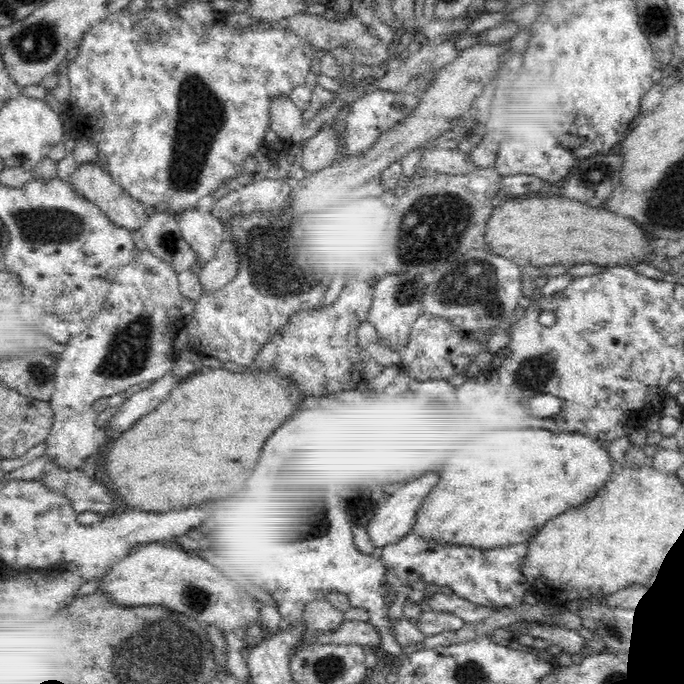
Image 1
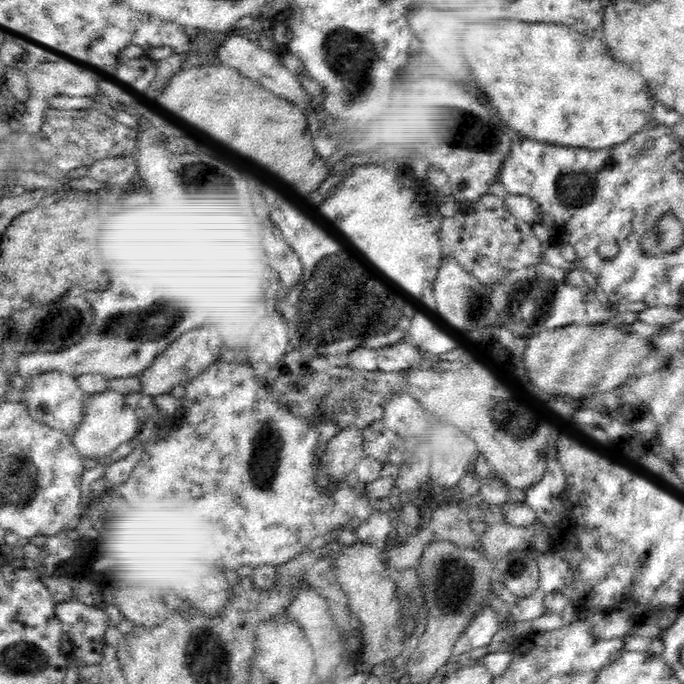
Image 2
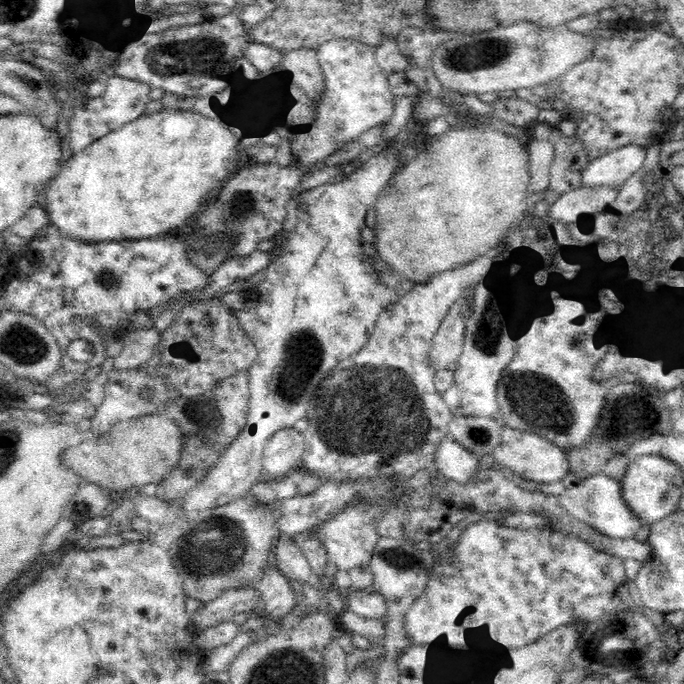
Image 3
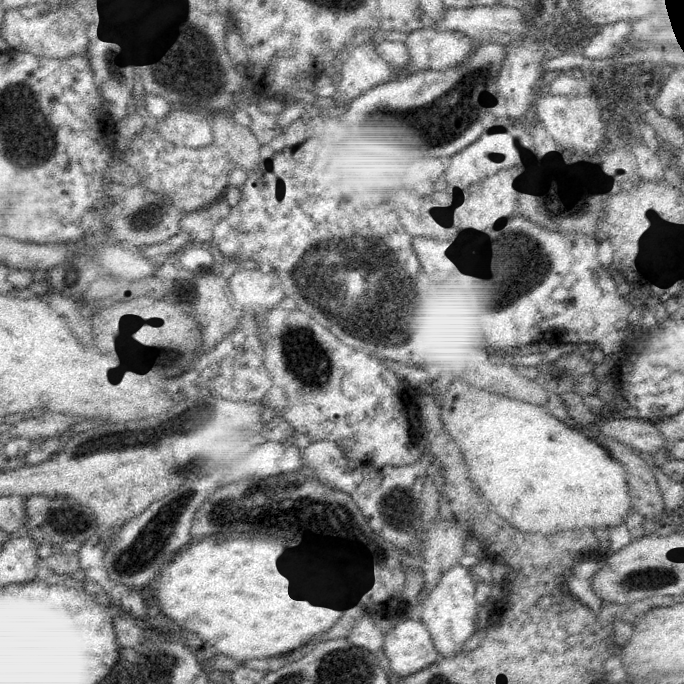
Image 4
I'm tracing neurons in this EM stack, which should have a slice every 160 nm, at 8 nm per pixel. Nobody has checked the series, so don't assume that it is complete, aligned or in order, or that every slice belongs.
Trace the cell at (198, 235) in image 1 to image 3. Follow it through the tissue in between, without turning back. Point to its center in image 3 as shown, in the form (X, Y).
(453, 463)

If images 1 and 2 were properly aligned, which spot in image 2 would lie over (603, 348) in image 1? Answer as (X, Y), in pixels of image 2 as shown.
(660, 233)

